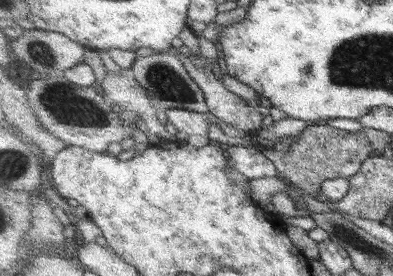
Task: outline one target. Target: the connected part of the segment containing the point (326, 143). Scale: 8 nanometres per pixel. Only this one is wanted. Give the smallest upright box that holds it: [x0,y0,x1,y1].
[263,123,374,198]

